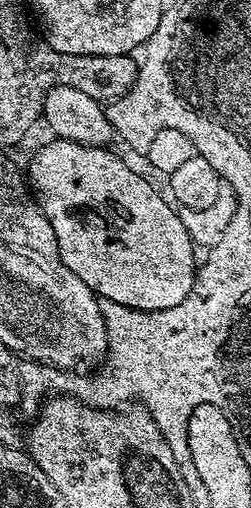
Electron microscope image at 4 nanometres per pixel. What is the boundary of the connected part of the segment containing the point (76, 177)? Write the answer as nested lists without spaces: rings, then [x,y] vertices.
[[[58,138],[53,140],[30,162],[30,174],[28,170],[28,182],[36,195],[37,201],[46,214],[46,219],[52,224],[54,235],[58,238],[58,251],[62,254],[64,264],[72,268],[80,280],[88,284],[88,288],[98,295],[99,299],[106,302],[115,302],[121,306],[140,310],[167,310],[168,308],[180,304],[188,292],[192,292],[196,281],[196,261],[194,262],[194,252],[196,245],[190,238],[189,228],[184,225],[177,209],[174,210],[125,162],[122,158],[117,158],[110,151],[110,148],[92,146],[84,142],[71,142],[69,138]]]

